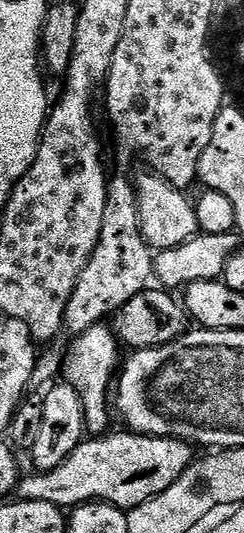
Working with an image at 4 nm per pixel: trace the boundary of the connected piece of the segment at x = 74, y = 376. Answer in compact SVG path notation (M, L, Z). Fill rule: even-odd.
M97 325L86 329L81 335L71 340L72 348L67 348L62 368L63 382L69 383L81 398L84 410L84 422L92 433L104 433L108 427L108 407L110 411L110 392L118 375L118 364L121 362L121 344L113 328L108 325Z

